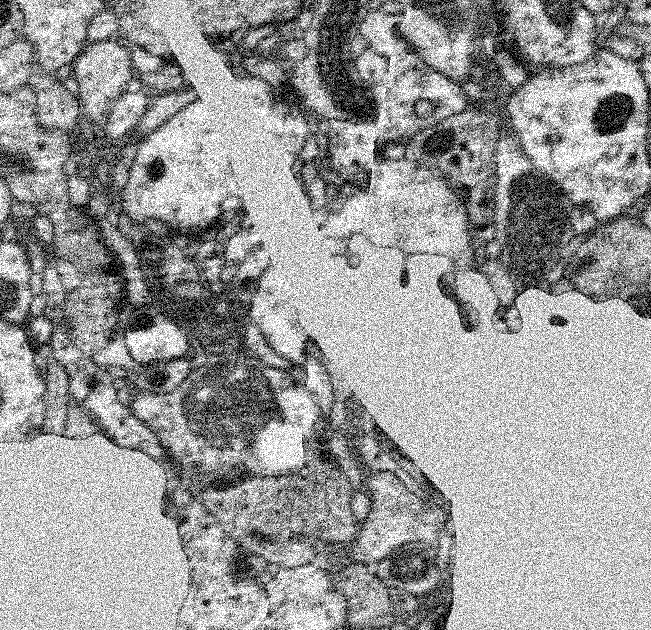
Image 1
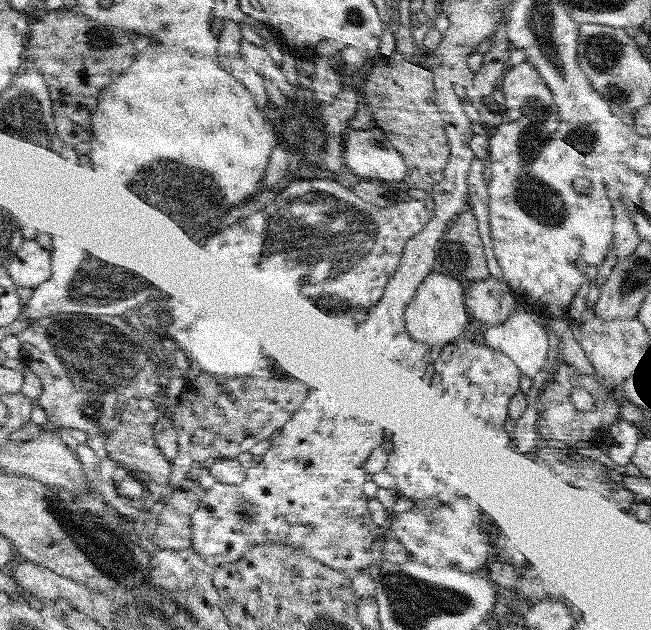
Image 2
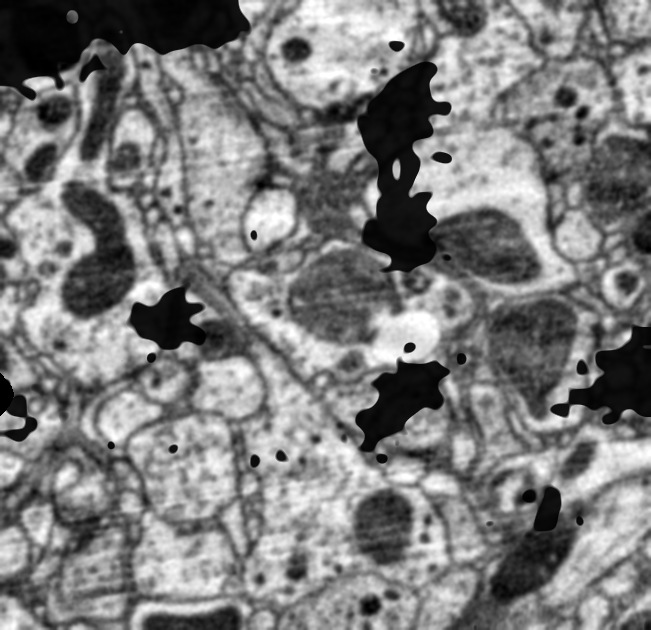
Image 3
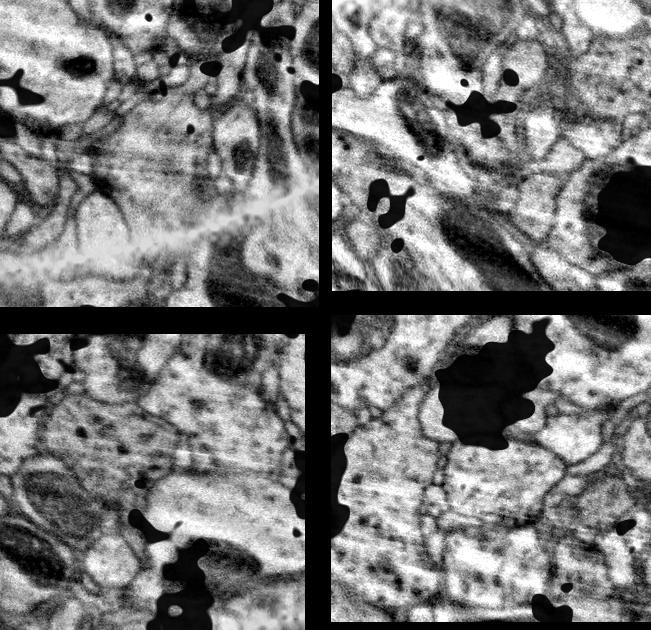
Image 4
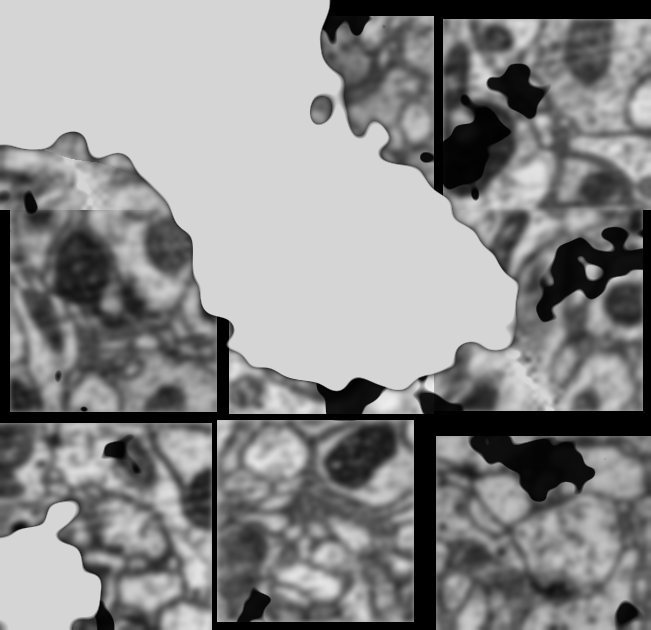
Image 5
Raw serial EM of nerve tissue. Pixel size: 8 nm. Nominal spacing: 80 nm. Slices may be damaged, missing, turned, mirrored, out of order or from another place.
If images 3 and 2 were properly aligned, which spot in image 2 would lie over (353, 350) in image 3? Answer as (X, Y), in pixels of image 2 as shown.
(317, 294)

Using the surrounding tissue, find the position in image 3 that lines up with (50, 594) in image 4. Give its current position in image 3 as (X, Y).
(641, 269)

